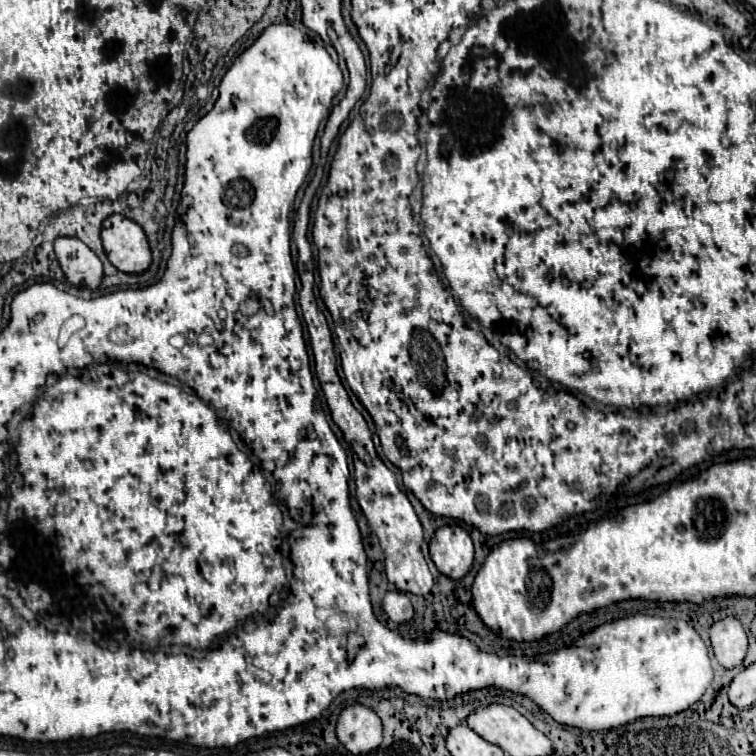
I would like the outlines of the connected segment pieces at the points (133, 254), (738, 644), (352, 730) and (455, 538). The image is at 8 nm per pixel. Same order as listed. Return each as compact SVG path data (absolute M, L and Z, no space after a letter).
M108 215L102 221L102 243L110 263L124 273L142 273L152 263L144 229L126 215Z
M726 617L722 621L716 621L710 627L710 641L714 657L724 669L734 669L742 665L748 649L748 639L738 619Z
M352 705L346 707L338 719L336 733L340 743L352 753L352 755L364 755L372 753L382 743L382 723L380 717L364 707L364 705Z
M442 527L430 541L432 561L450 579L462 579L474 563L474 545L462 527Z

